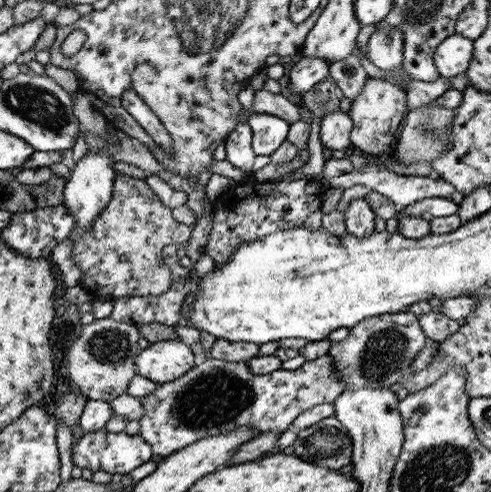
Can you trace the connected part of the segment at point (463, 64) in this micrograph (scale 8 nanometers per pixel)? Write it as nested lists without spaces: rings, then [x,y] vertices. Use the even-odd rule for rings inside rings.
[[[454,33],[442,41],[435,50],[434,62],[439,77],[452,78],[462,74],[473,59],[474,41]]]

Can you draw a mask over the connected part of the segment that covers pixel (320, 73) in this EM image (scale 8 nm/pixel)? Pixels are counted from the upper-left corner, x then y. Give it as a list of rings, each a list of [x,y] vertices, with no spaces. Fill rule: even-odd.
[[[304,57],[292,67],[289,73],[288,88],[293,96],[312,89],[330,74],[329,62],[321,58]]]

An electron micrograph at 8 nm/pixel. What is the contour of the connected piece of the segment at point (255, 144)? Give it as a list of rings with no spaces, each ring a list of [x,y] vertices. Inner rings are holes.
[[[254,113],[247,121],[251,126],[251,141],[255,156],[271,156],[288,138],[290,124],[272,114]]]

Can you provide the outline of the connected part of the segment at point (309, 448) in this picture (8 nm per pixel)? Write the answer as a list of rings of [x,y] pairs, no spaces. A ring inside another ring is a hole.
[[[336,417],[325,418],[296,433],[294,455],[326,468],[340,469],[351,464],[351,440]]]

